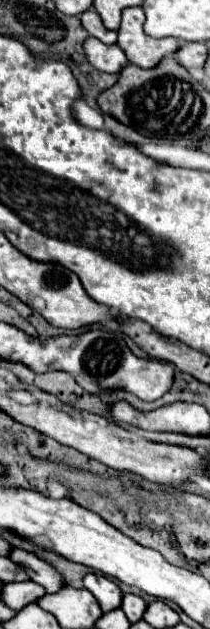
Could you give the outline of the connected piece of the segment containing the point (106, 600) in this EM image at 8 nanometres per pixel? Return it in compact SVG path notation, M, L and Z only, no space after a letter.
M89 573L85 577L85 589L95 595L95 599L99 601L99 605L101 605L101 609L105 613L111 611L111 609L119 609L121 607L123 591L109 577L105 577L101 573Z

